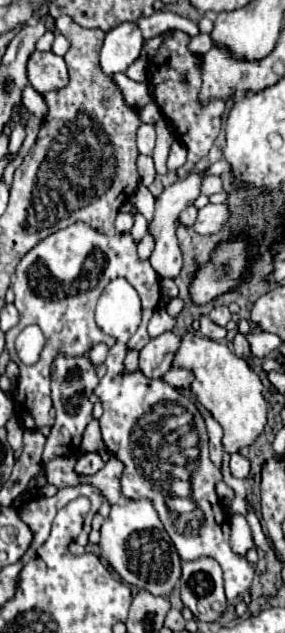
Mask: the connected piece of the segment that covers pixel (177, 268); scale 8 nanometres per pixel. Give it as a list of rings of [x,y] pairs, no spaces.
[[[189,174],[185,180],[179,180],[175,184],[167,186],[157,196],[155,214],[153,214],[153,220],[149,222],[149,232],[151,232],[151,236],[155,240],[155,248],[153,248],[153,254],[151,254],[149,262],[151,262],[153,270],[157,270],[157,274],[161,278],[175,278],[181,272],[183,260],[181,260],[181,250],[179,250],[177,236],[175,236],[175,222],[177,222],[181,210],[191,206],[195,202],[195,198],[201,194],[201,180],[203,180],[203,174]]]

